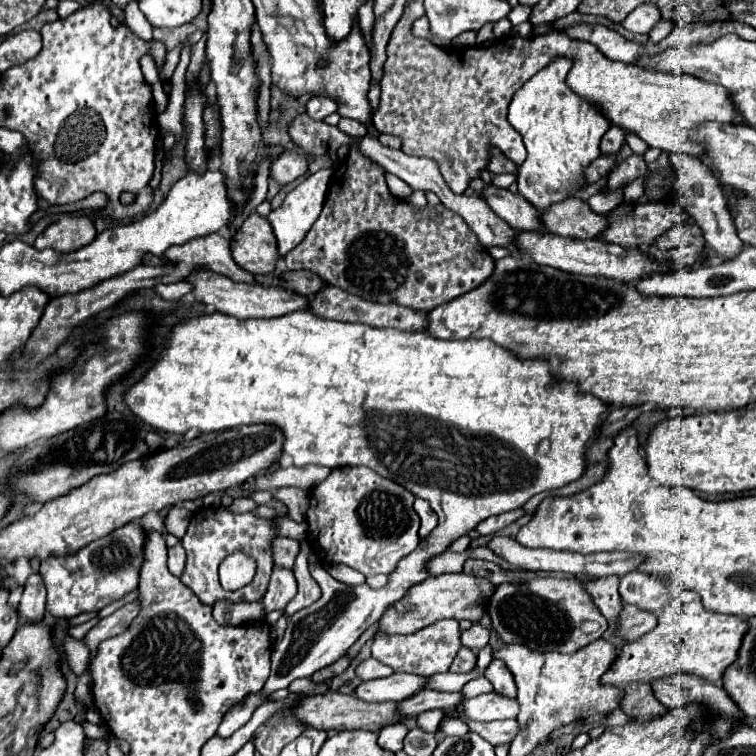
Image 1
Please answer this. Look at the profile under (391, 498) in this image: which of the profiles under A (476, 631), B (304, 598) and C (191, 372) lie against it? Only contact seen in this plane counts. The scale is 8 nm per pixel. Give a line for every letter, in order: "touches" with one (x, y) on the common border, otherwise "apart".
A: apart
B: touches (309, 544)
C: touches (378, 474)

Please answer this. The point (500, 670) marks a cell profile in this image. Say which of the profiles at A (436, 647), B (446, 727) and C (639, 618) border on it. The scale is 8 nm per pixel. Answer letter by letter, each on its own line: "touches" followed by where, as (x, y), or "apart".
A: apart
B: apart
C: apart

